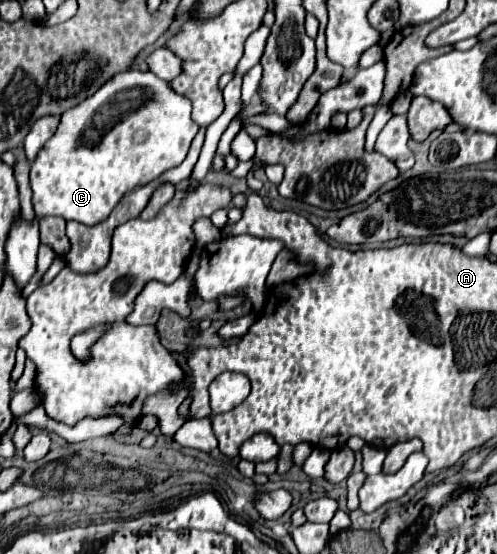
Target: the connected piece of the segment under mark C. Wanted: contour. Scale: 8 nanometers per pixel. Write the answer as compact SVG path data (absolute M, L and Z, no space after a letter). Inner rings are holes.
M121 71L115 79L103 83L91 99L85 99L79 107L71 107L71 111L61 115L55 135L39 151L35 163L31 163L31 189L37 219L63 217L85 225L101 223L127 191L133 191L137 185L147 185L163 171L177 167L185 159L197 131L199 125L191 119L191 101L185 95L171 91L171 85L151 75L151 71ZM137 131L145 131L147 137L135 141L133 135Z

